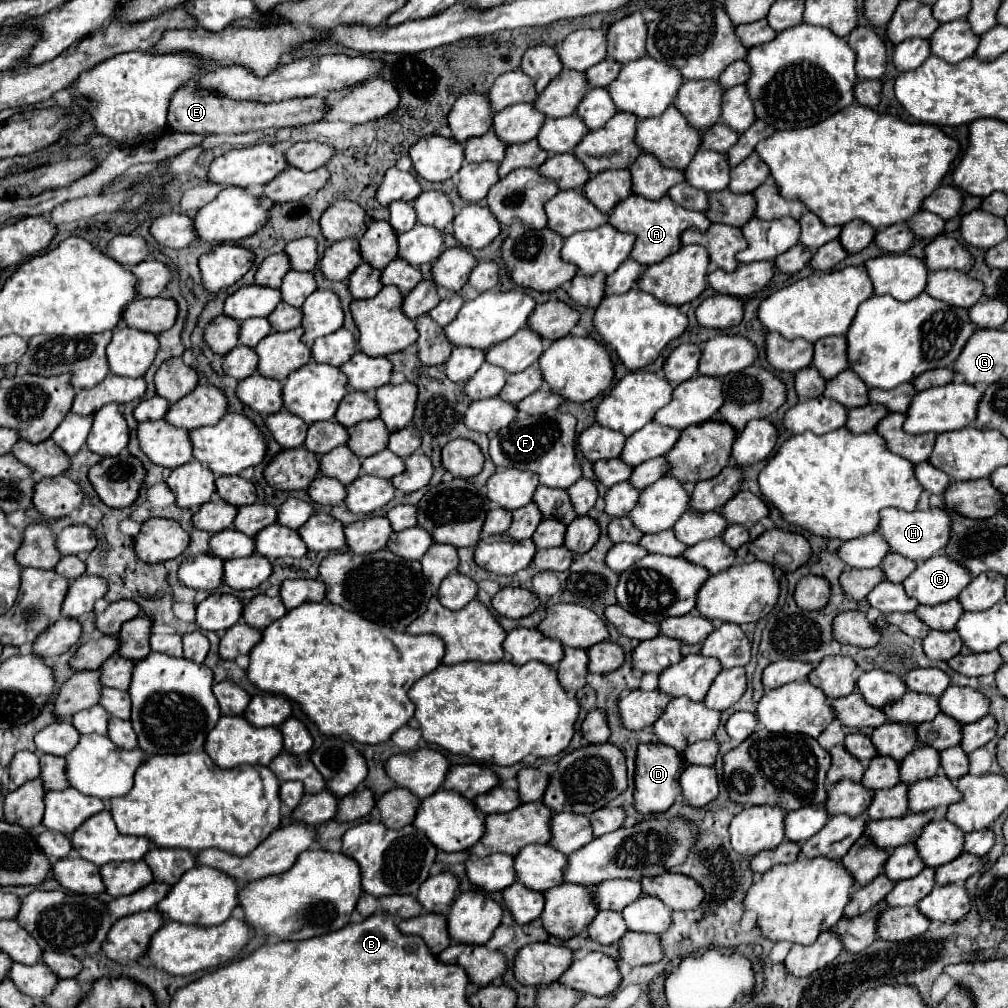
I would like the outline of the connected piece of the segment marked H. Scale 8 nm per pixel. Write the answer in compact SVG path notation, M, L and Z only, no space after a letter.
M888 507L888 509L882 509L880 515L882 515L882 519L880 519L878 531L888 541L890 551L896 551L904 557L910 557L916 563L926 561L936 551L944 549L950 541L952 517L946 509L934 507L934 509L926 509L926 511L902 511L902 509L896 509L896 507Z

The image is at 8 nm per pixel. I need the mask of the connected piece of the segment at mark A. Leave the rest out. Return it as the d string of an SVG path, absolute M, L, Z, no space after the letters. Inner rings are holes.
M632 195L614 207L614 211L610 215L610 225L624 231L624 233L636 233L636 245L632 249L632 257L636 261L640 261L642 265L652 265L652 263L658 263L672 253L676 253L682 247L680 235L686 229L696 227L698 231L706 231L712 223L708 221L708 217L704 213L684 209L684 207L676 205L670 197L650 201L646 197Z

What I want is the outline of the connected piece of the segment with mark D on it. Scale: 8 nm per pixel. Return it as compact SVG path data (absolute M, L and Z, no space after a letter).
M646 743L638 747L636 757L636 791L634 791L634 805L640 813L664 813L676 797L682 793L680 789L680 775L686 769L684 755L676 749L670 749L662 743Z

